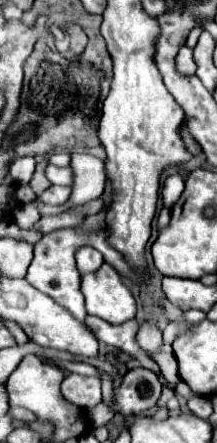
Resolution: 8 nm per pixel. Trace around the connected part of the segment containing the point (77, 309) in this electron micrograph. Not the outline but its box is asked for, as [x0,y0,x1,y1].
[26,229,138,323]

